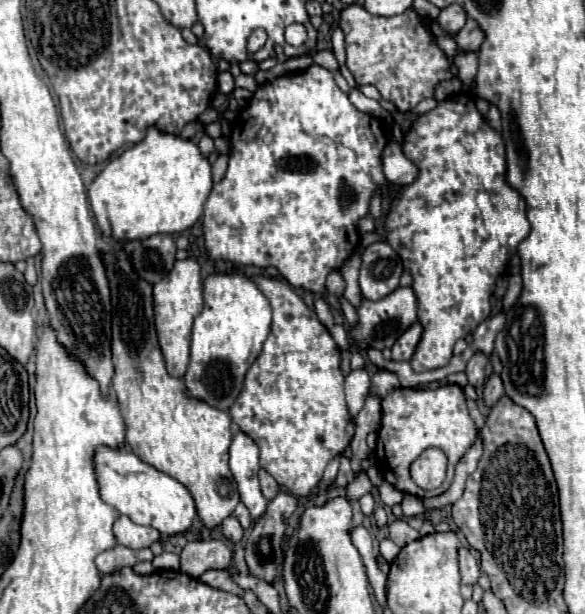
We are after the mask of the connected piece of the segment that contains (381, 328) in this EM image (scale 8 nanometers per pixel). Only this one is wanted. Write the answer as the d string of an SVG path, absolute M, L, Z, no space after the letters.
M400 286L392 292L392 296L386 296L382 300L376 300L376 302L370 302L370 300L364 300L362 306L358 308L358 316L360 316L360 324L356 330L352 330L352 338L364 348L364 344L370 344L378 350L384 350L384 348L390 348L398 336L402 336L412 324L418 322L418 300L416 300L416 294L410 286Z

